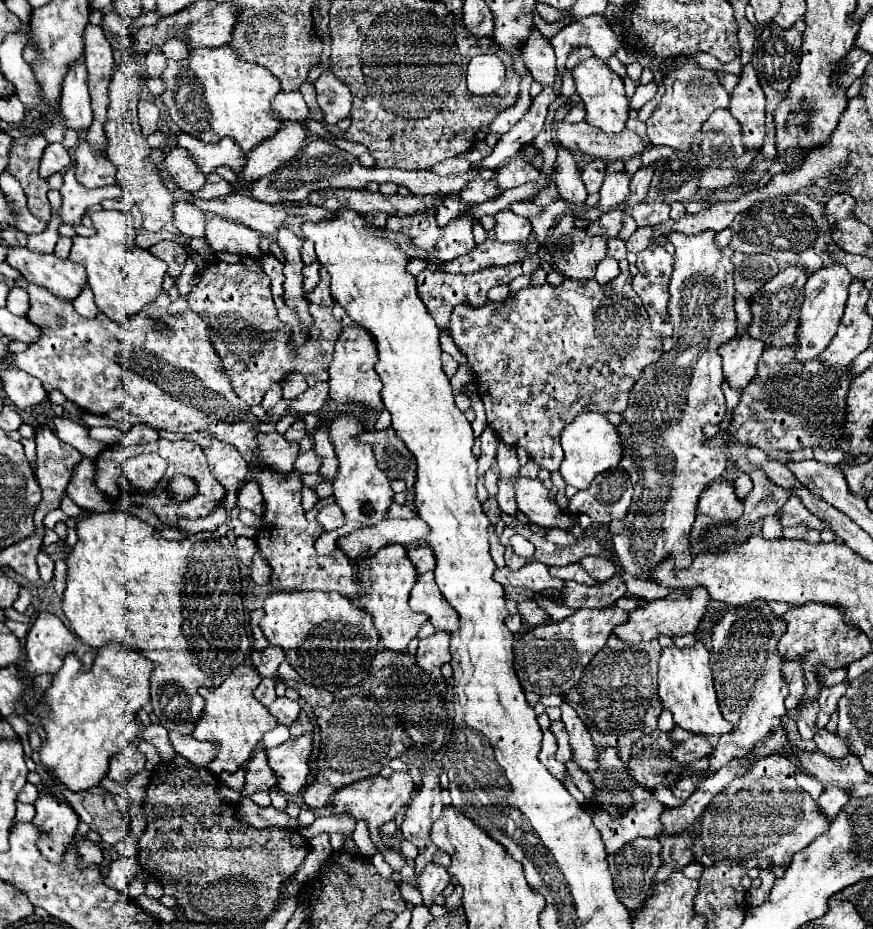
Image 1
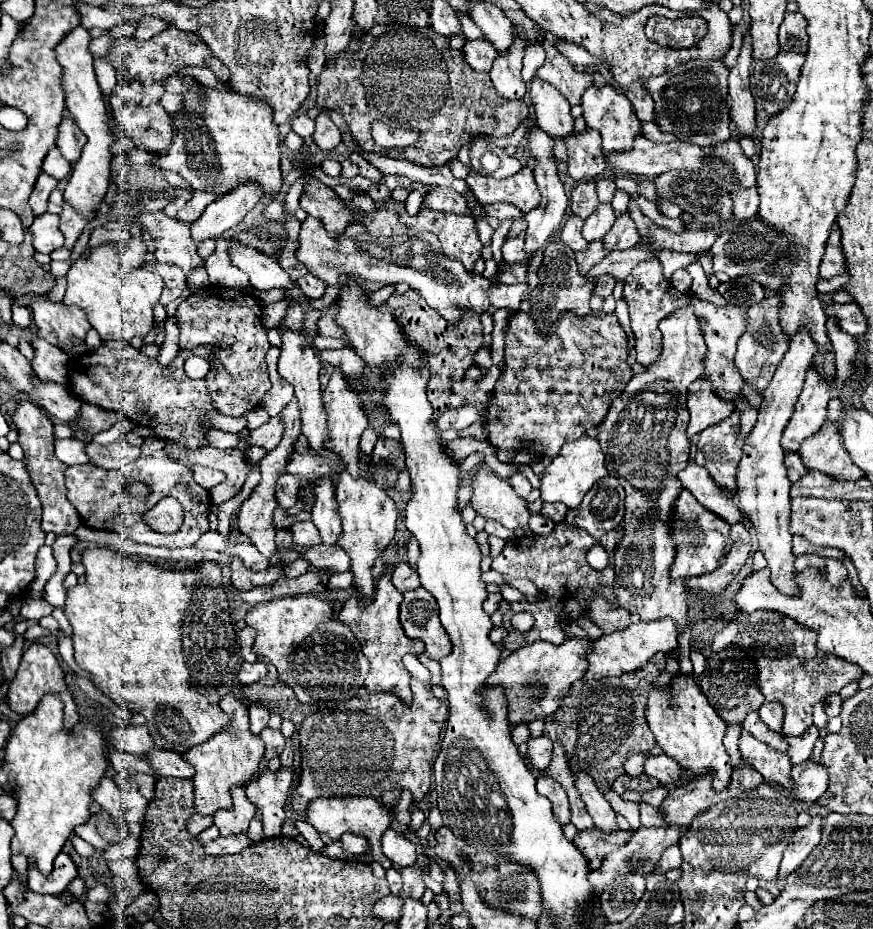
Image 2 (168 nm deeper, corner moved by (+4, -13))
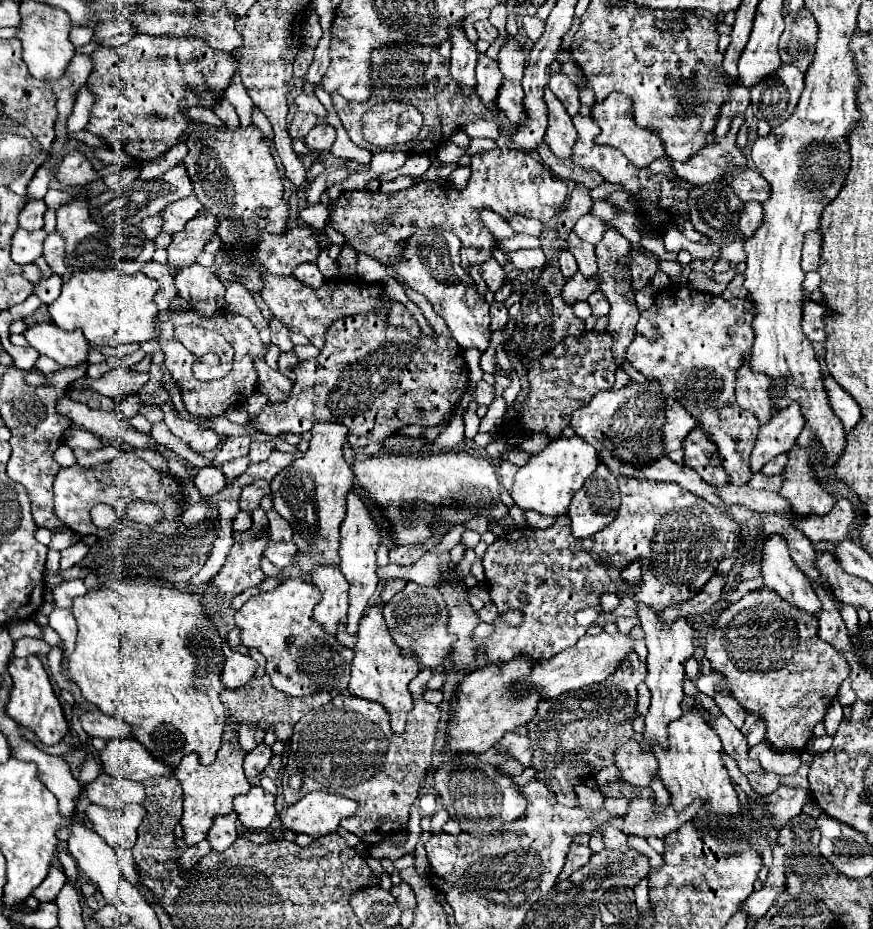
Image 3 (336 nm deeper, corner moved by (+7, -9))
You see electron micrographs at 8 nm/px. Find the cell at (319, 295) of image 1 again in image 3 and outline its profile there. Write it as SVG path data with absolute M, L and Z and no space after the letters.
M314 262L300 264L292 274L308 288L320 288L320 284L324 284L324 278L322 278L322 274Z

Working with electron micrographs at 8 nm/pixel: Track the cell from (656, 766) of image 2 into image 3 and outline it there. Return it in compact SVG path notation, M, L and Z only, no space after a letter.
M632 740L624 746L620 746L622 750L618 750L616 766L622 770L620 778L634 786L650 786L652 778L658 776L656 756L646 754L640 748L632 748L632 746L638 746L638 742Z

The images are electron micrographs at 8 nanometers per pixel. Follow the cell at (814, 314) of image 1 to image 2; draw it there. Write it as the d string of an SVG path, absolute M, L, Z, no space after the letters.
M801 328L795 334L795 338L791 340L789 350L783 356L781 364L777 366L771 384L763 392L763 402L759 406L759 420L743 446L743 458L739 462L739 474L737 474L737 496L739 496L743 512L751 520L751 526L757 534L759 550L763 552L765 560L769 562L771 582L775 584L775 588L779 588L779 592L783 592L787 596L799 594L799 586L793 580L797 570L793 566L793 560L795 560L795 556L791 554L791 538L793 536L789 532L789 508L791 508L789 486L791 486L791 482L789 482L787 470L783 466L785 452L781 448L781 434L793 414L799 392L803 388L805 374L809 370L809 364L811 364L811 358L815 352L817 352L815 342L811 340L809 332L805 328Z

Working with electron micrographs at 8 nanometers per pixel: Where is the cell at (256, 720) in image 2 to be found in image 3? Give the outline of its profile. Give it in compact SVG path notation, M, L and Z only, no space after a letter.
M240 726L238 728L238 742L246 752L256 748L262 742L262 738L264 738L262 728L256 728L256 726Z

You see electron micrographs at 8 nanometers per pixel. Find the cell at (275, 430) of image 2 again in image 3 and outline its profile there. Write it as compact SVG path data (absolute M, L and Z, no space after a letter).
M232 436L232 438L228 438L224 444L222 444L222 448L218 450L218 454L216 454L216 462L224 462L224 460L232 460L232 458L238 458L238 456L248 456L248 448L250 448L250 438L246 436L246 438L236 438L236 436Z

